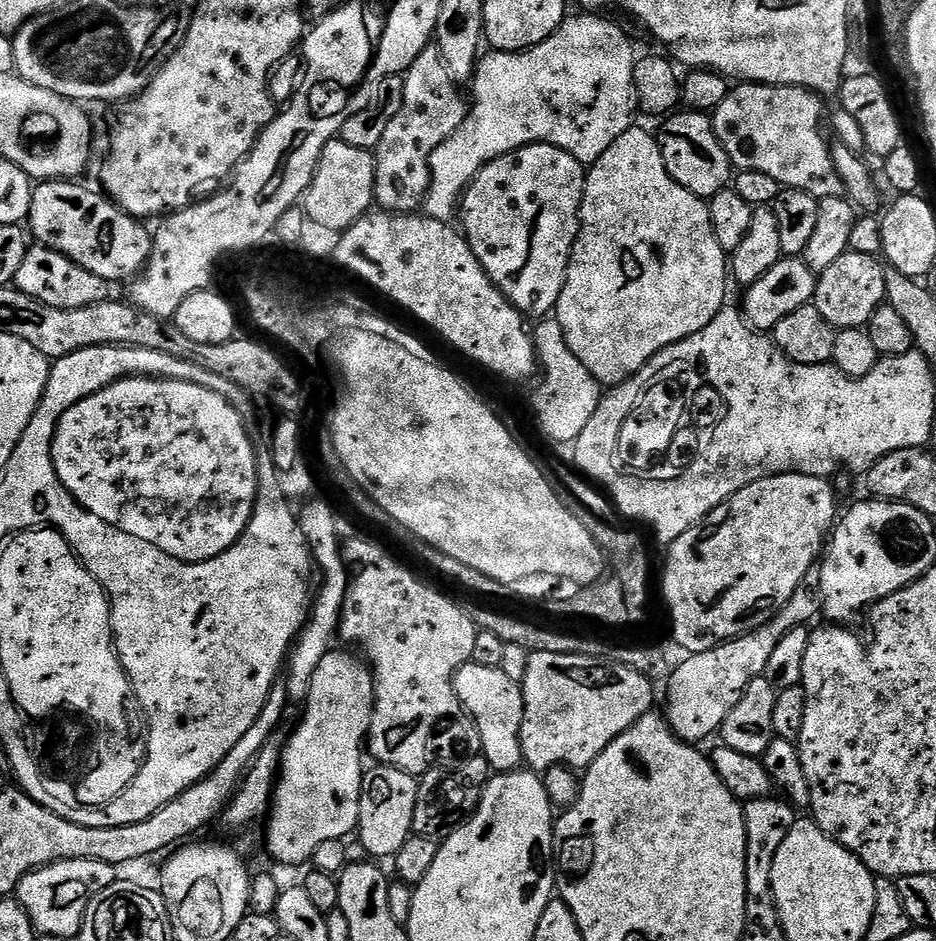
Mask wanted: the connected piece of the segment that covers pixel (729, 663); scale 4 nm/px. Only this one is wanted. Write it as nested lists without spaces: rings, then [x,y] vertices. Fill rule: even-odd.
[[[814,567],[808,571],[806,578],[794,590],[790,602],[769,624],[764,624],[758,630],[746,632],[734,640],[728,640],[716,648],[705,652],[693,652],[687,661],[674,671],[672,677],[667,680],[668,689],[668,712],[666,719],[668,727],[679,740],[686,740],[696,746],[707,736],[715,737],[724,724],[726,714],[738,706],[746,686],[754,682],[764,674],[766,662],[770,662],[770,653],[774,646],[790,630],[811,625],[811,620],[818,617],[824,611],[824,601],[820,595],[820,570]]]

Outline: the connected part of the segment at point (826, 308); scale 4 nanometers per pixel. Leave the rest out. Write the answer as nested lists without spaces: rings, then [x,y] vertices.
[[[850,250],[846,254],[842,254],[842,258],[838,258],[838,262],[834,262],[834,266],[830,266],[830,270],[819,273],[816,281],[814,303],[818,314],[822,314],[822,318],[826,318],[826,322],[830,322],[832,327],[837,330],[867,326],[874,314],[874,310],[878,310],[886,300],[885,265],[879,259],[876,261],[868,252],[856,251]]]

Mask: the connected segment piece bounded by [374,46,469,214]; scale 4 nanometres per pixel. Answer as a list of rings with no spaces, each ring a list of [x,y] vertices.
[[[429,46],[414,58],[414,62],[403,73],[404,93],[402,110],[394,114],[382,142],[374,149],[376,158],[376,199],[375,203],[383,211],[393,214],[412,214],[423,205],[428,189],[430,170],[428,156],[462,126],[469,105],[460,97],[457,81],[450,78],[440,57],[440,49]]]

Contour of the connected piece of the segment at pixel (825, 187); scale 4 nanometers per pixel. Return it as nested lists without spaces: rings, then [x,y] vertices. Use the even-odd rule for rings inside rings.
[[[740,82],[722,98],[722,102],[711,113],[714,134],[718,134],[718,142],[726,150],[732,160],[733,169],[745,172],[758,170],[758,174],[770,174],[785,188],[797,188],[817,200],[831,196],[844,196],[844,183],[838,178],[838,170],[834,166],[831,155],[826,154],[826,140],[820,132],[816,132],[816,108],[808,100],[791,100],[788,96],[780,96],[776,100],[777,89],[771,84],[754,84]]]

